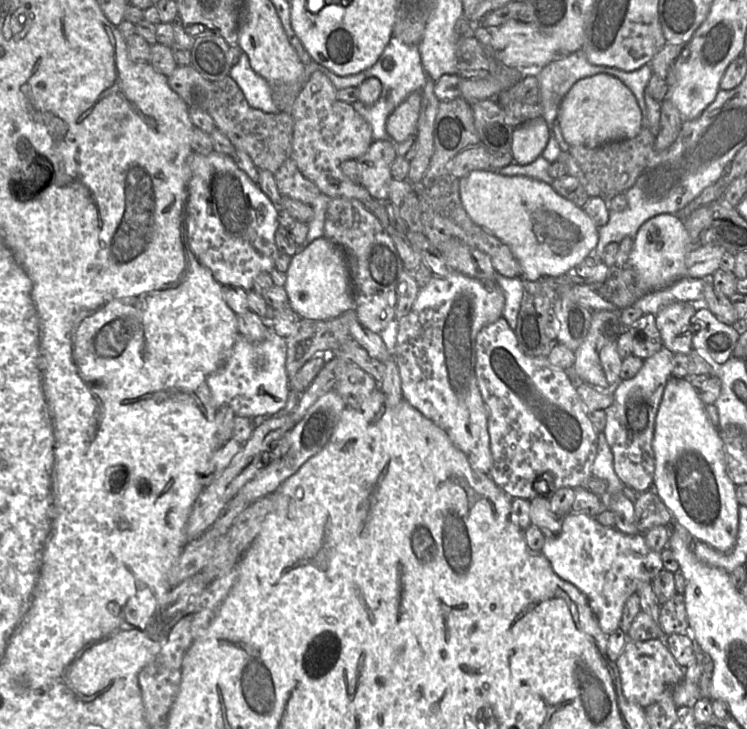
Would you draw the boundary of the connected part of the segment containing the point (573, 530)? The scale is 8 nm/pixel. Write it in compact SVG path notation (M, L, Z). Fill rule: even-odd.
M573 511L564 516L561 532L555 537L547 537L541 553L562 580L571 583L585 595L601 631L607 636L620 628L627 598L636 593L643 583L652 582L663 569L661 552L653 551L646 545L645 534L624 534L615 527L601 525L594 517Z

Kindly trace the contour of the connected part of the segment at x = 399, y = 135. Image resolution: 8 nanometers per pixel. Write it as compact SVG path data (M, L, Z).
M422 90L412 92L387 118L386 132L394 143L400 143L416 134L422 98Z

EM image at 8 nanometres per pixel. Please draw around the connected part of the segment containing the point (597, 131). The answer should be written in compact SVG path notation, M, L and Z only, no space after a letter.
M597 74L576 82L561 101L557 120L571 147L593 148L611 141L631 139L642 128L641 109L634 94L623 82L608 74Z

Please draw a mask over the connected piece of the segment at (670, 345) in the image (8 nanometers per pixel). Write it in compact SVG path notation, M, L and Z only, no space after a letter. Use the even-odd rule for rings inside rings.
M673 302L656 314L656 323L663 345L674 354L688 356L692 347L690 320L699 305L692 302Z

